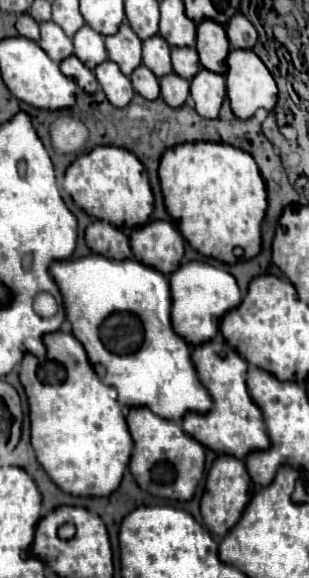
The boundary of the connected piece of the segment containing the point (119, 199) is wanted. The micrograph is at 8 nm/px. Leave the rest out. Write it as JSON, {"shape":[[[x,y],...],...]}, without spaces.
{"shape":[[[97,146],[89,154],[79,156],[65,172],[65,188],[75,204],[89,216],[107,224],[121,224],[125,234],[147,224],[149,216],[153,214],[155,200],[147,170],[139,158],[125,148]]]}

